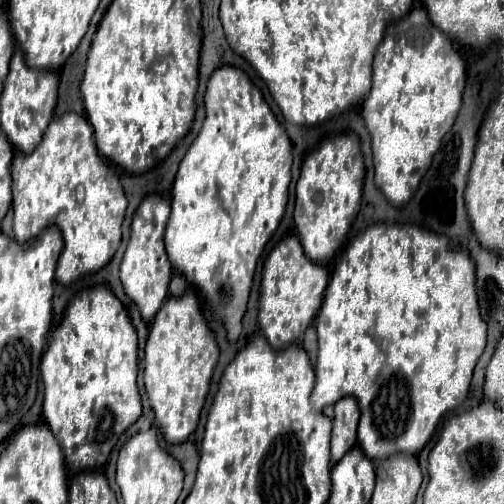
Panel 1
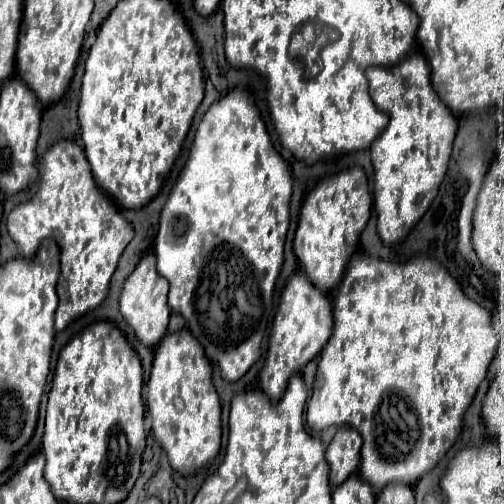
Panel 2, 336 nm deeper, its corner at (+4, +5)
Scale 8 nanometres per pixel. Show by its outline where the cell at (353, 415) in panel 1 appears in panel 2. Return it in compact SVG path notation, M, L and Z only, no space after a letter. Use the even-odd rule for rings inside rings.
M340 426L336 430L326 450L326 460L330 464L330 482L334 486L342 484L350 474L358 470L360 446L362 446L362 438L358 430L348 426Z

